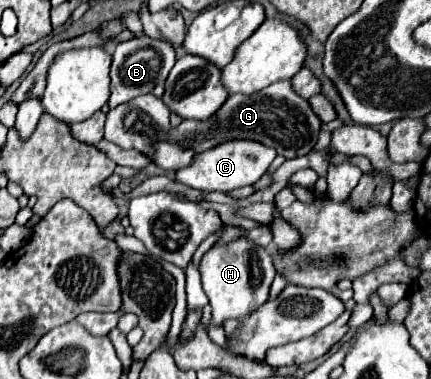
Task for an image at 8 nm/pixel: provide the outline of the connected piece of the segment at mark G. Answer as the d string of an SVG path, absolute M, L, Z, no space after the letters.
M288 80L276 82L262 92L256 92L254 96L230 96L222 108L204 122L184 120L172 130L168 114L168 108L154 94L138 96L136 100L120 104L108 112L104 138L118 144L120 148L136 148L148 156L154 156L154 162L164 170L178 170L190 164L194 154L212 148L214 144L222 144L222 140L234 138L258 140L276 148L276 152L284 158L304 156L312 150L320 132L318 116L314 116L308 100L292 92Z

